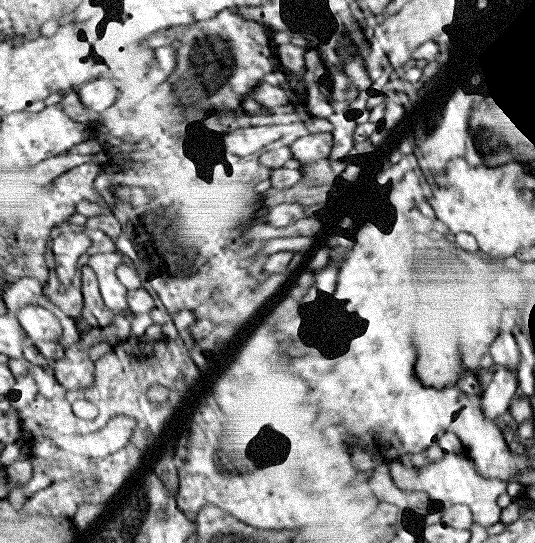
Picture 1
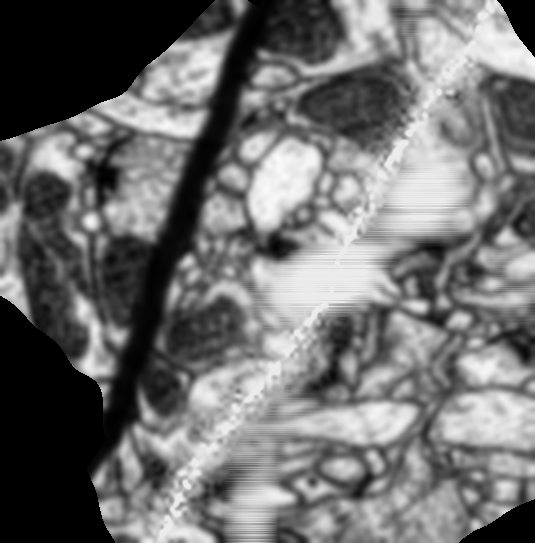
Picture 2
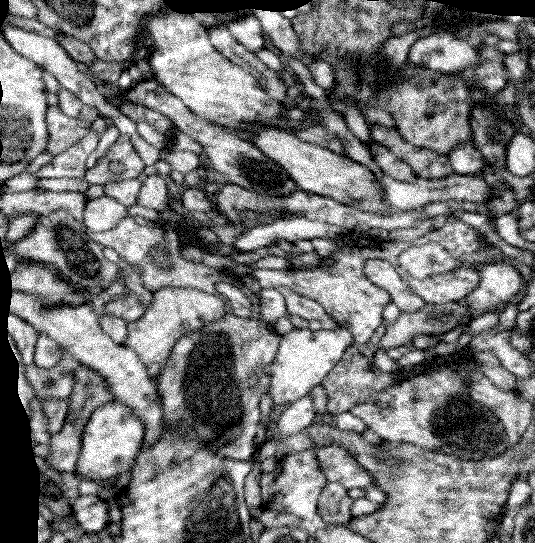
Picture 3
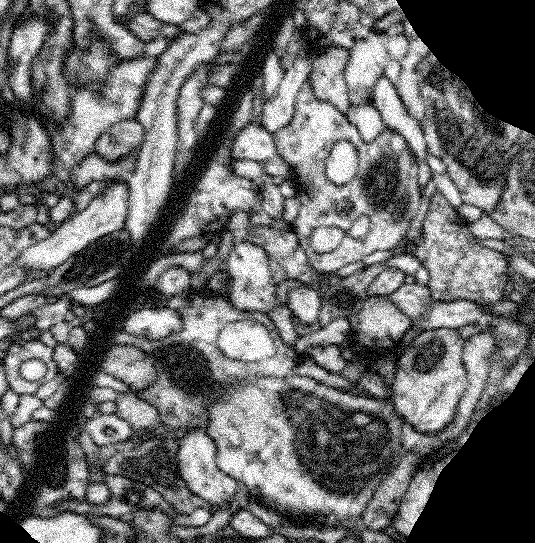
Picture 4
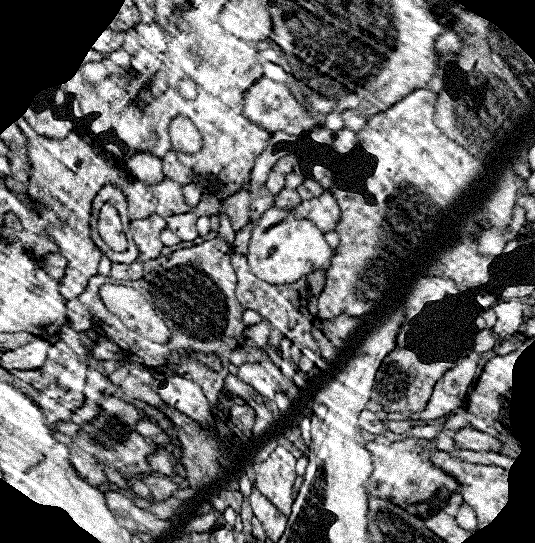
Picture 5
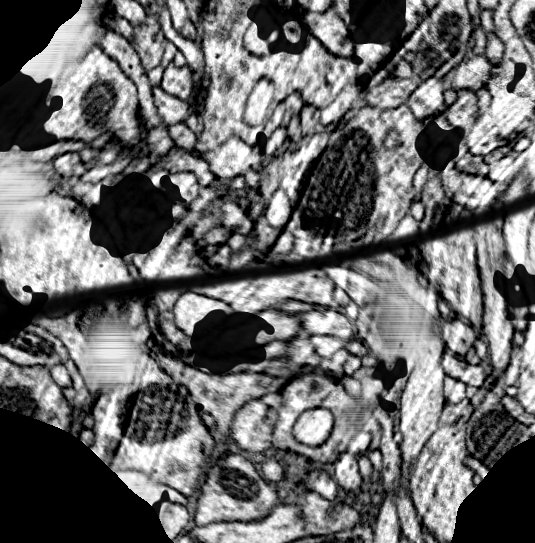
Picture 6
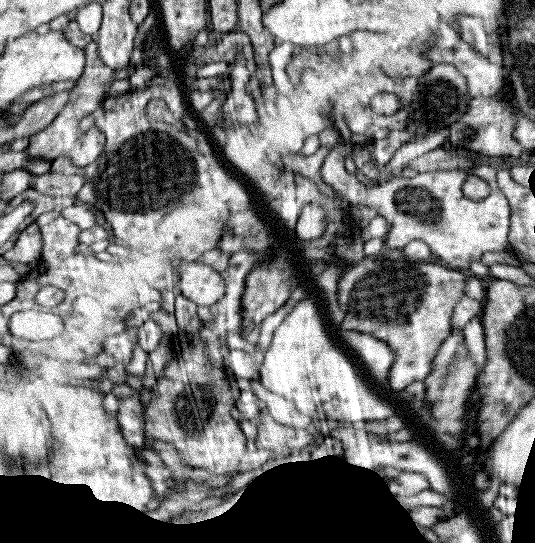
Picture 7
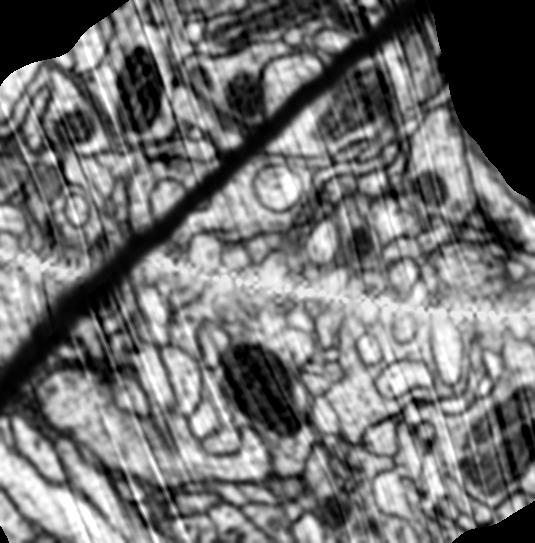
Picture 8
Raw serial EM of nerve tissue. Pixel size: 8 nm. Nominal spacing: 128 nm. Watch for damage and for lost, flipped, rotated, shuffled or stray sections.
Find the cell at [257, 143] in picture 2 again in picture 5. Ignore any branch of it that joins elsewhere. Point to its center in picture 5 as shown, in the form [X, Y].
[284, 247]

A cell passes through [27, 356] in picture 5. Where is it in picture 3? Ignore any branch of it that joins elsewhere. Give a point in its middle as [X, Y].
[520, 157]

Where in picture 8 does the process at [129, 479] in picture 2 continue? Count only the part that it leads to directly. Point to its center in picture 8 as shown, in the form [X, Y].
[349, 522]

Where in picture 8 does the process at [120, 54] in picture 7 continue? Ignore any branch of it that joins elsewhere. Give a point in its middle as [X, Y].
[231, 492]

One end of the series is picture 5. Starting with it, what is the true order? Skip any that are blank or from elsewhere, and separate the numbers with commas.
5, 1, 7, 6, 8, 4, 3, 2

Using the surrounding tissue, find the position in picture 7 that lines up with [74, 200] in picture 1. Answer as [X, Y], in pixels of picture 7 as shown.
[51, 157]

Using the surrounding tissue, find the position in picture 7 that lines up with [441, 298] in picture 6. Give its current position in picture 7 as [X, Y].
[202, 33]

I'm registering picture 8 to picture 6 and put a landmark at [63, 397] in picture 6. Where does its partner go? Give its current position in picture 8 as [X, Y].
[190, 18]

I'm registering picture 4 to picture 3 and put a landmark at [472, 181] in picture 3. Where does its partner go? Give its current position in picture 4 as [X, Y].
[171, 55]

